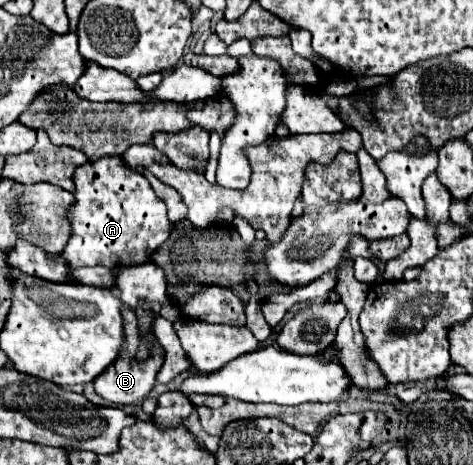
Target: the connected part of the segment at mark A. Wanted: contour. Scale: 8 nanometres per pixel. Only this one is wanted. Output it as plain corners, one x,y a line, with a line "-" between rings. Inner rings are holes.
104,157
102,161
80,165
74,171
74,185
74,205
66,211
72,233
62,251
72,267
142,265
170,237
172,225
164,201
158,199
148,179
126,169
120,157

